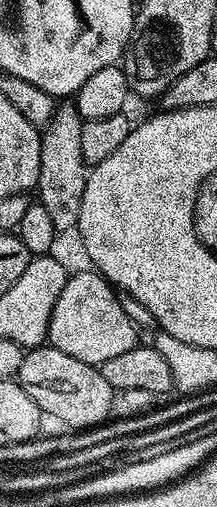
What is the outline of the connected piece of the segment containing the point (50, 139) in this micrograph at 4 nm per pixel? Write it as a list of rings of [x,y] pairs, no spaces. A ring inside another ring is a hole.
[[[64,103],[57,108],[56,113],[50,119],[50,123],[43,126],[40,133],[40,166],[38,167],[38,179],[36,180],[35,192],[40,193],[38,204],[46,207],[51,221],[57,231],[70,231],[76,229],[76,220],[82,211],[82,191],[86,191],[86,179],[88,178],[89,166],[82,159],[82,118],[76,110],[75,104]]]

